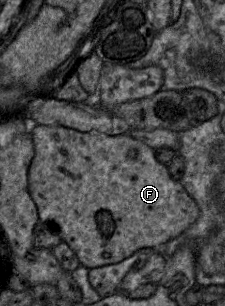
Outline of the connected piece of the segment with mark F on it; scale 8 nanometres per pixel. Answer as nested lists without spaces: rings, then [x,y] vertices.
[[[31,124],[31,136],[35,155],[28,171],[28,189],[37,206],[39,220],[45,222],[52,230],[55,230],[57,225],[62,241],[70,246],[77,255],[81,265],[88,269],[119,263],[130,257],[137,250],[145,247],[163,247],[167,242],[181,235],[199,217],[199,208],[197,204],[189,196],[180,181],[175,181],[171,177],[167,166],[157,161],[155,151],[142,141],[133,138],[128,133],[112,136],[98,131],[81,132],[65,126]]]

